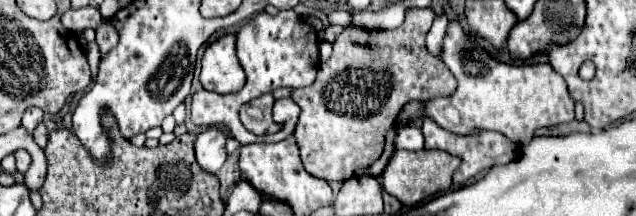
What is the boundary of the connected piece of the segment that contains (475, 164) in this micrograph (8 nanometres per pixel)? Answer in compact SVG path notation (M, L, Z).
M424 120L422 132L424 132L424 138L426 138L426 146L424 148L446 150L448 154L454 154L454 156L462 158L462 168L458 168L453 175L453 183L456 186L468 183L468 180L472 180L480 172L492 168L494 164L508 164L508 162L512 162L516 158L518 150L520 150L514 142L510 142L500 132L482 132L482 134L476 134L476 136L454 136L452 132L446 132L444 128L438 128L432 120Z

